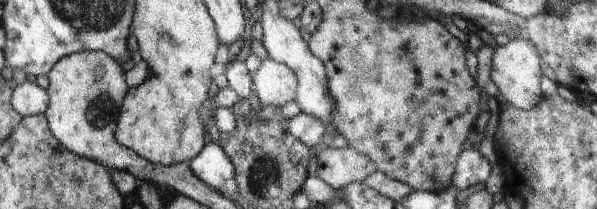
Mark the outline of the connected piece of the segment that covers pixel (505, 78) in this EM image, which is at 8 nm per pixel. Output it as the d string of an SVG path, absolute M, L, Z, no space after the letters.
M524 39L511 40L508 45L497 46L492 57L492 82L498 87L503 101L520 110L532 109L543 99L540 89L542 78L539 49Z

